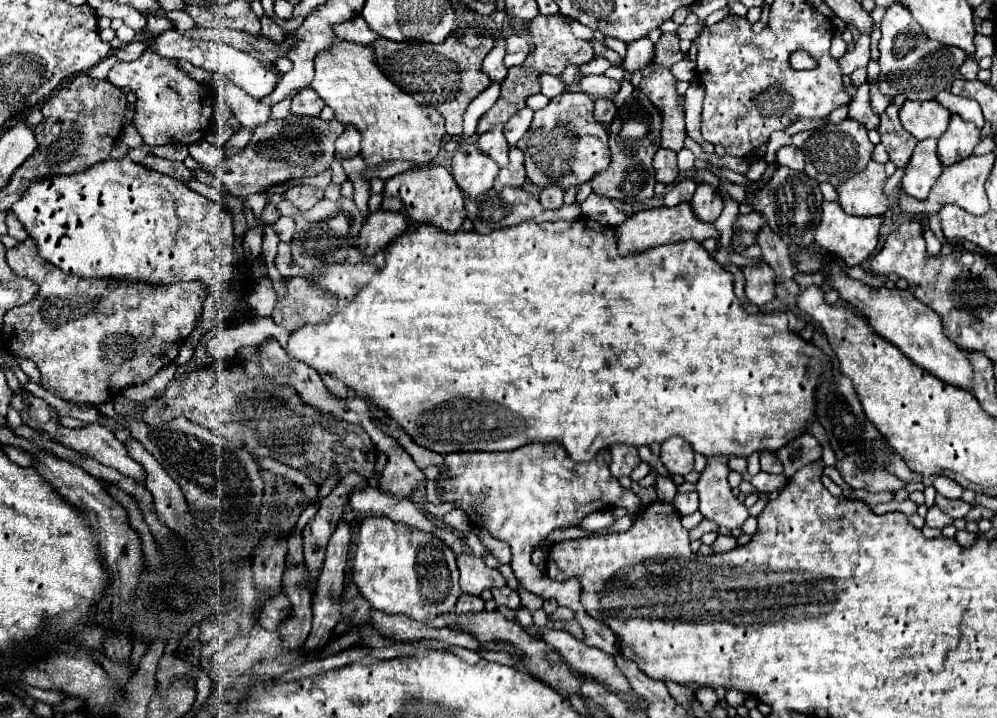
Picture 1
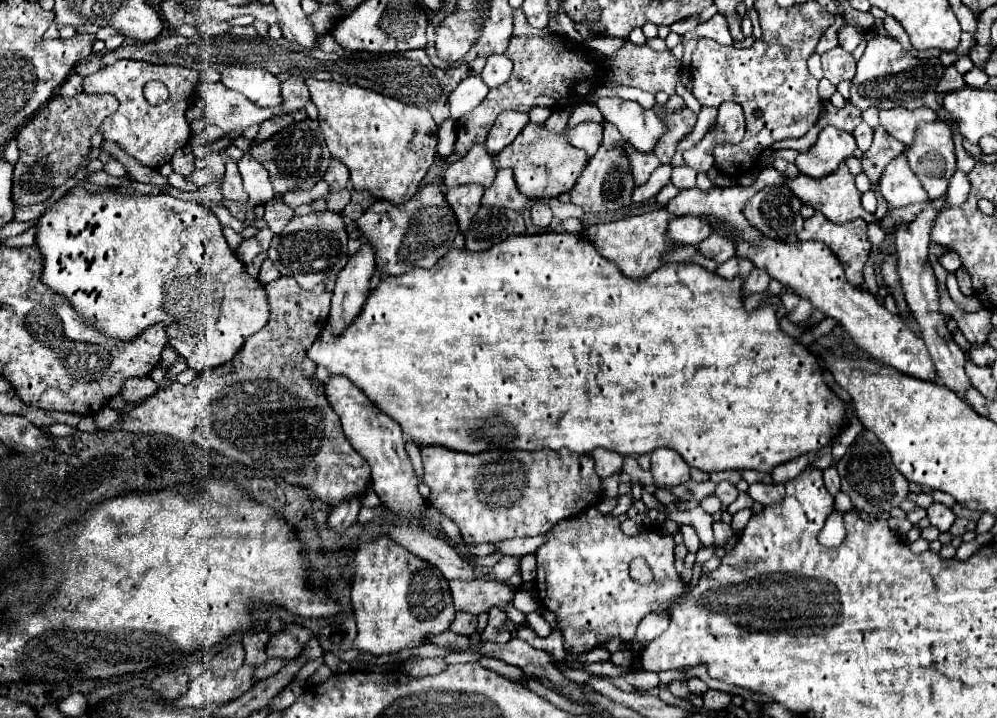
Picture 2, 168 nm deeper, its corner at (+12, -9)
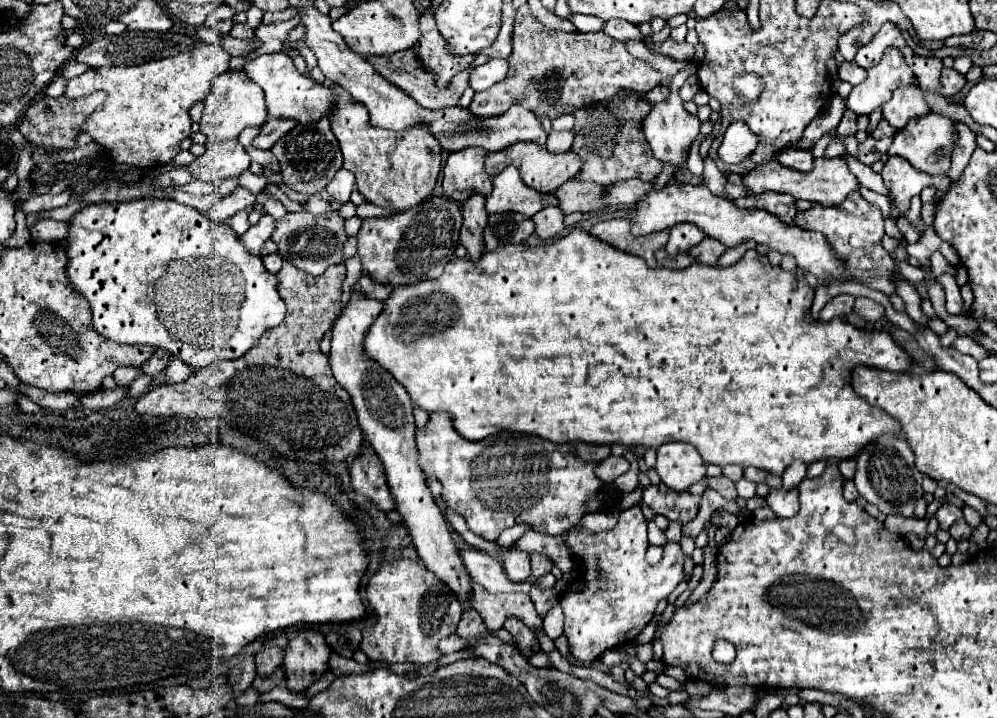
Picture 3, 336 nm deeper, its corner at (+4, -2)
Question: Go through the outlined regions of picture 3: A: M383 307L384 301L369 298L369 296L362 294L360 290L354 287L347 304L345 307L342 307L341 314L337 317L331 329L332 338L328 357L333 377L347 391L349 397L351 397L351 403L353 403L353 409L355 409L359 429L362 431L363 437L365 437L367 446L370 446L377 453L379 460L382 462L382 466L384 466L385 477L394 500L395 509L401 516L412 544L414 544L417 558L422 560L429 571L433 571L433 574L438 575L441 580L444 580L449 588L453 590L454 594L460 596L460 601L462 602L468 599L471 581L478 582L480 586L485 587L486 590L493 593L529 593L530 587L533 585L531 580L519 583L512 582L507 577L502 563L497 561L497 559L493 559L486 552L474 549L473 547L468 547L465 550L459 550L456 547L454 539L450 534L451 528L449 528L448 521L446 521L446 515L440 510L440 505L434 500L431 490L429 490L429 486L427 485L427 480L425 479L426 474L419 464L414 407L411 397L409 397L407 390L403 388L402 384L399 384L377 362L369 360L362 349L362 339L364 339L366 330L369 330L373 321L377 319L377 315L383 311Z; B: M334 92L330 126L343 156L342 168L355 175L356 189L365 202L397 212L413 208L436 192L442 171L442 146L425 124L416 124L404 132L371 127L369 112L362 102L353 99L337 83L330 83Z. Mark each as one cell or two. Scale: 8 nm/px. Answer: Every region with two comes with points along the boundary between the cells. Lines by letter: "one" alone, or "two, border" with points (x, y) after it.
A: two, border (460, 550), (458, 552), (459, 557), (471, 580)
B: one

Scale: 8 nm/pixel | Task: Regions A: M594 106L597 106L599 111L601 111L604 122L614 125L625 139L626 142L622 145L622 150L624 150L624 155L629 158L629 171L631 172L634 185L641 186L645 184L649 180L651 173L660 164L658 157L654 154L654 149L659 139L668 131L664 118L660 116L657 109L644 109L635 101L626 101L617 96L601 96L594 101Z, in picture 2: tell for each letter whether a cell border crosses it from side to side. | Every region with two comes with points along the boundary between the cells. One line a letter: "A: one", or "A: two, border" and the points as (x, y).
A: two, border (626, 142), (629, 142), (643, 153), (653, 154)

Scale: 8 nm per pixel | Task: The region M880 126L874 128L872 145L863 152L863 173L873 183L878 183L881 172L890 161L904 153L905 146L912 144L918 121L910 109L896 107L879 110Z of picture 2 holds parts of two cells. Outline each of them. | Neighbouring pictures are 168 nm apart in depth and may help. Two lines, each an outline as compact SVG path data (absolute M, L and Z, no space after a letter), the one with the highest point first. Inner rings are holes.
M896 107L888 110L879 110L880 127L885 129L889 136L904 145L912 144L918 121L910 109Z
M883 127L874 128L872 145L869 146L867 151L863 152L860 159L863 168L862 172L867 175L870 181L878 183L881 172L885 170L890 161L904 153L905 146L897 139L889 136L889 133L886 133Z

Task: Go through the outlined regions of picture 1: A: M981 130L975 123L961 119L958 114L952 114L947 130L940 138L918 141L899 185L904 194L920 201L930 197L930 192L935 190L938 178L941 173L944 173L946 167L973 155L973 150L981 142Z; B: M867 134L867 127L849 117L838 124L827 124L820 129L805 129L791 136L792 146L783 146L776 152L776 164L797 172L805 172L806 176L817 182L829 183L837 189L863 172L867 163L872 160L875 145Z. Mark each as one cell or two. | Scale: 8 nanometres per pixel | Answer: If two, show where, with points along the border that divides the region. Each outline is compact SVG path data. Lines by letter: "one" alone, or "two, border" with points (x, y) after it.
A: two, border (938, 139), (935, 151), (940, 164), (944, 168)
B: two, border (792, 146), (795, 145), (802, 151), (804, 171)

